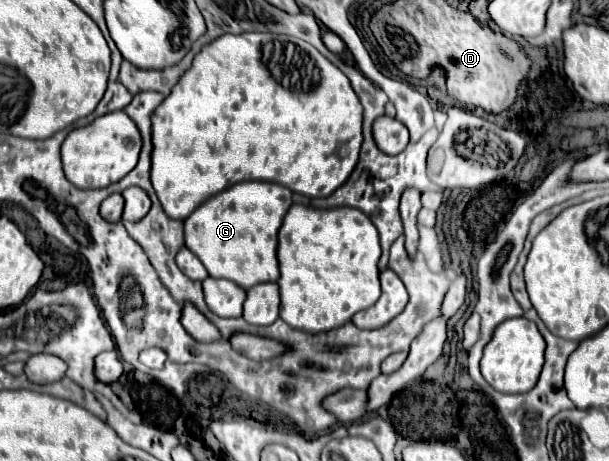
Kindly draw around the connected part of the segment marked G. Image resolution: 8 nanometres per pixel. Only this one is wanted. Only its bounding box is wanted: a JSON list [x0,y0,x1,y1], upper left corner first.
[184,181,292,289]

